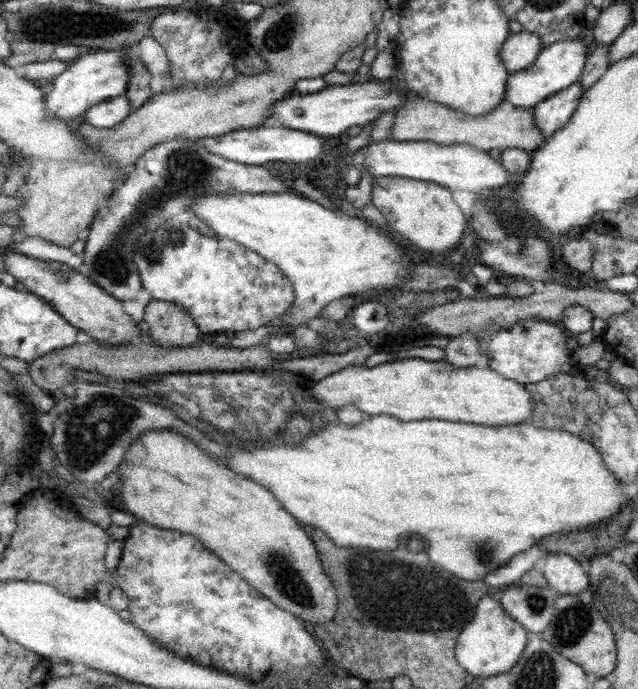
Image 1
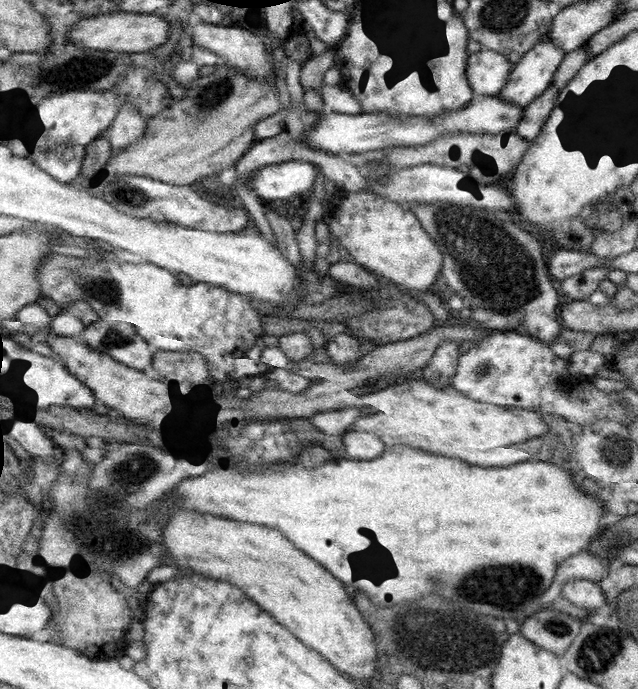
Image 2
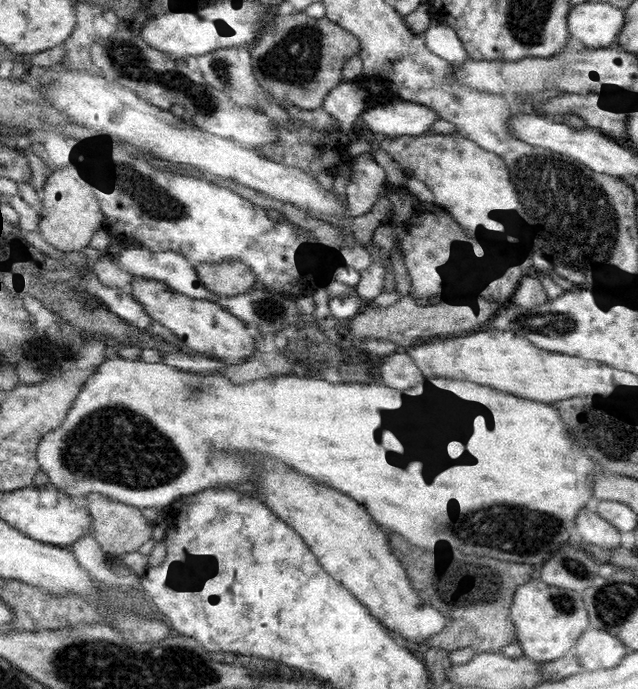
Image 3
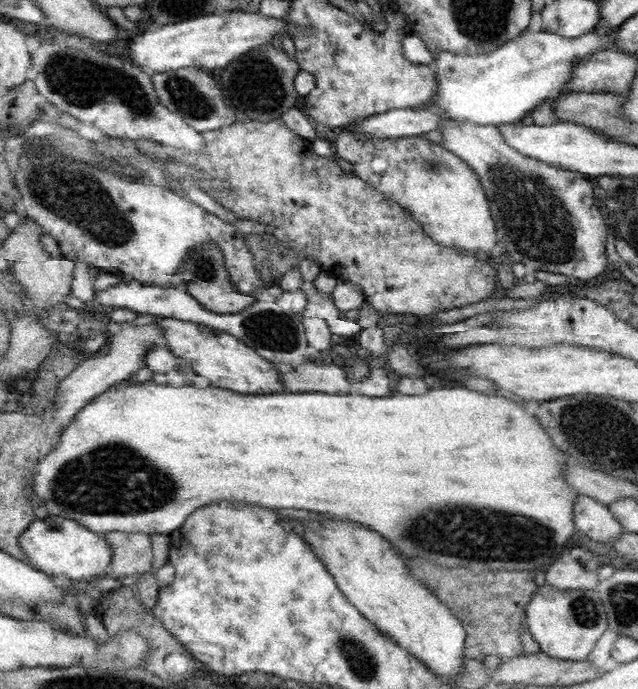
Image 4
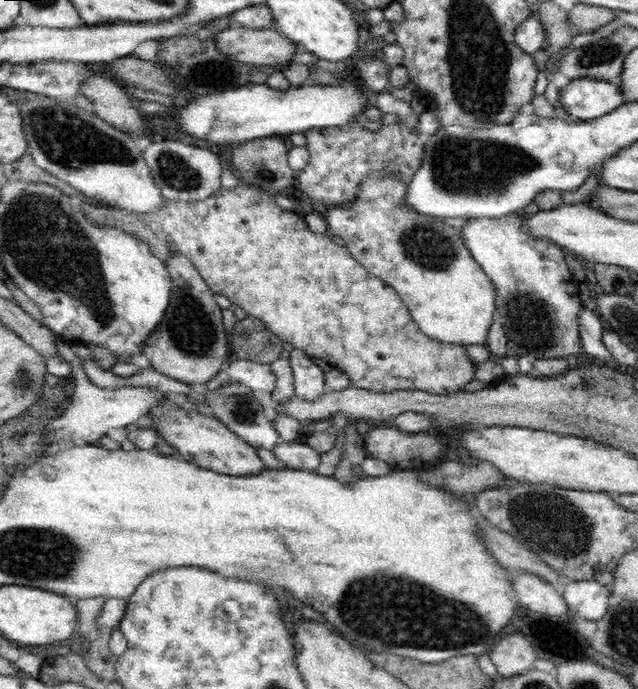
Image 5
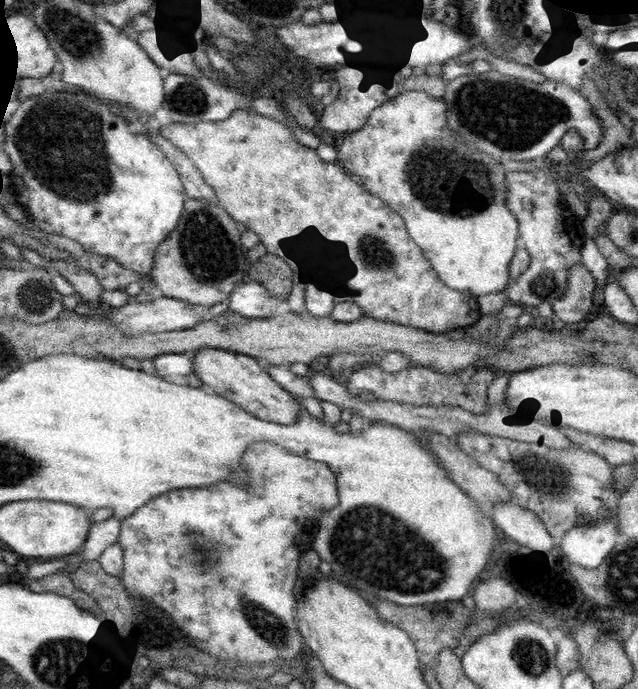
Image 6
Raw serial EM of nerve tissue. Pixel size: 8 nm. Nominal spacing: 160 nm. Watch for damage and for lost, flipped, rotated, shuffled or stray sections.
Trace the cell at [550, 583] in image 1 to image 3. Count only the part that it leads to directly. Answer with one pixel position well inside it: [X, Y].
[595, 532]

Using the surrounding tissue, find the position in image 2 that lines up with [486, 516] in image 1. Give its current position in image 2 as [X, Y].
[506, 548]

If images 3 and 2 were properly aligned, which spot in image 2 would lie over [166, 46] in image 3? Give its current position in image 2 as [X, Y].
[73, 123]

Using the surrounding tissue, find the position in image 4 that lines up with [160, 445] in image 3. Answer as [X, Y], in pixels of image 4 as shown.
[164, 471]

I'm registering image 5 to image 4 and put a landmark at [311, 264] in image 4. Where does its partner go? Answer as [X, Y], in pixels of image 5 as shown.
[300, 344]

